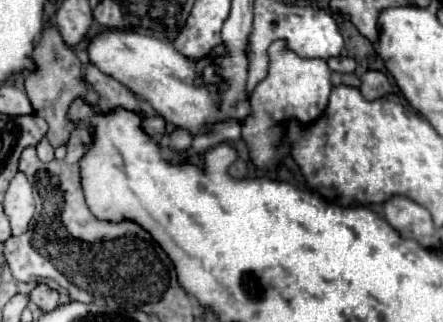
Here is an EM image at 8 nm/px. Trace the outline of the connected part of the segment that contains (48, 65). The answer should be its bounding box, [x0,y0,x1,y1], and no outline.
[25,24,87,148]

